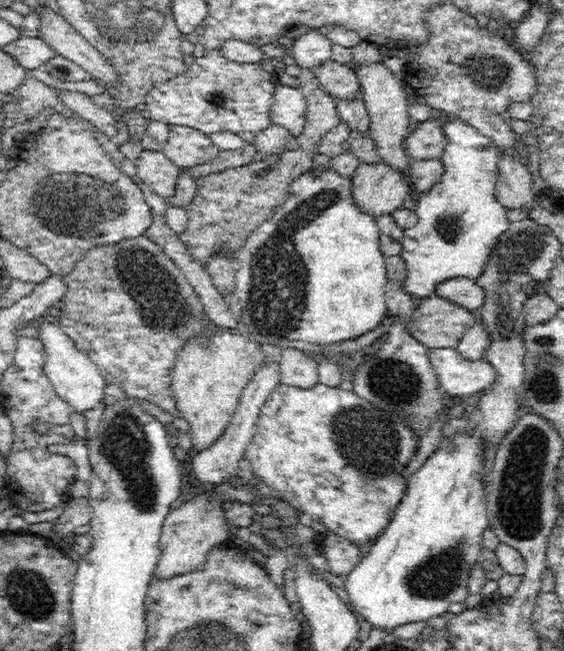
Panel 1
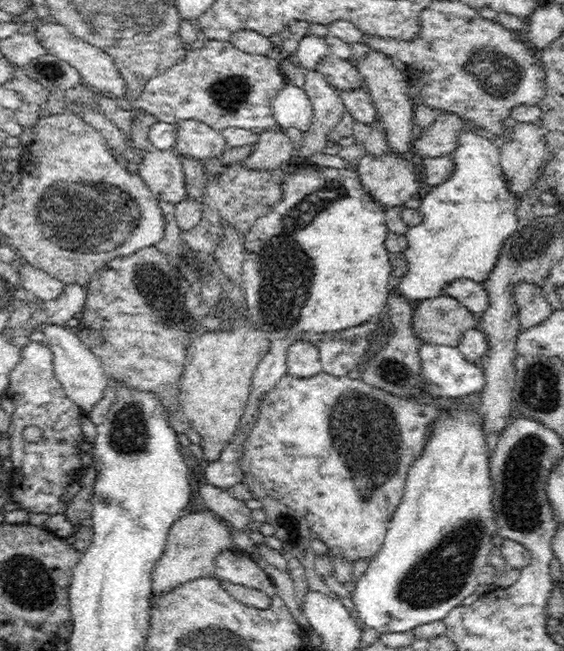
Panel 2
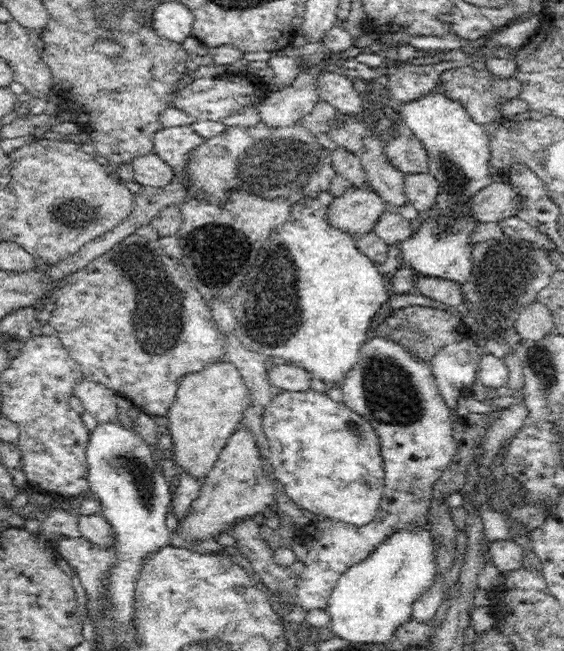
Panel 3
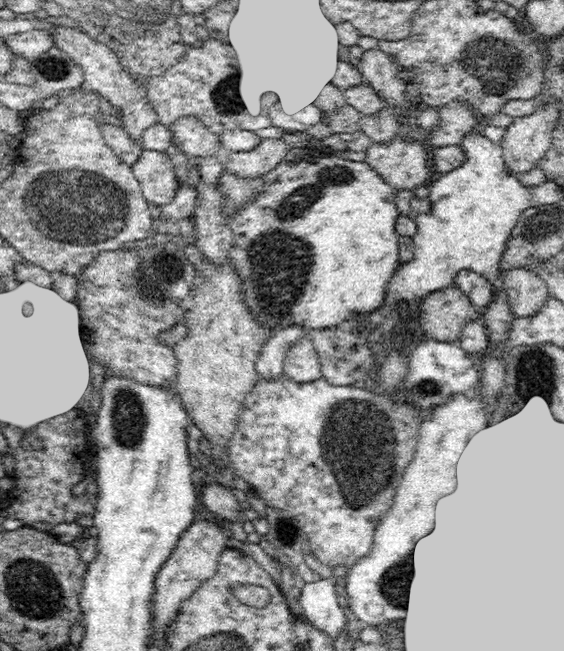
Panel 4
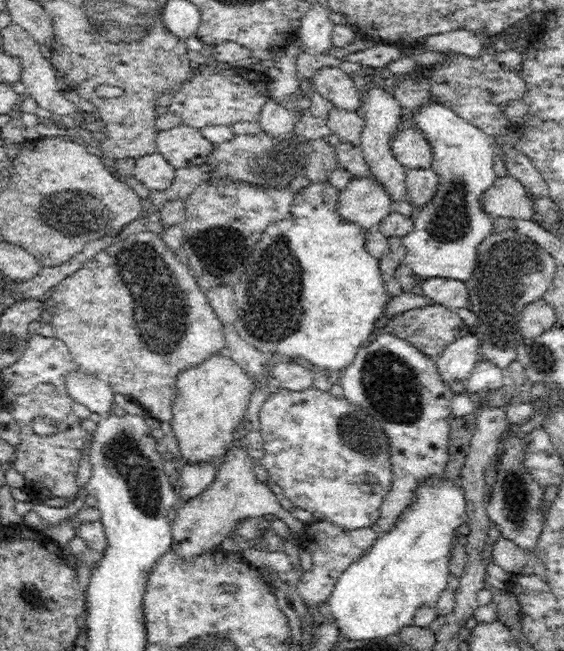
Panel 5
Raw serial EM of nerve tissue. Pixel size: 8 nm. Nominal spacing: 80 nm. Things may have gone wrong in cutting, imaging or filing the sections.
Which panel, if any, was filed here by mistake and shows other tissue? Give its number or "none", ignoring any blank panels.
none

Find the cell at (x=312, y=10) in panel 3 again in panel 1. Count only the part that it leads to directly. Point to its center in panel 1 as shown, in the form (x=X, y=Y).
(x=313, y=49)

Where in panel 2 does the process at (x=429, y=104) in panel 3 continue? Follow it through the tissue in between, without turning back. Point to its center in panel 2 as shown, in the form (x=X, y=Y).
(x=466, y=219)

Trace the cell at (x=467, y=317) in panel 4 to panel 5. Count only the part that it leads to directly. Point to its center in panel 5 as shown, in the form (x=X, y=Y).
(x=430, y=329)

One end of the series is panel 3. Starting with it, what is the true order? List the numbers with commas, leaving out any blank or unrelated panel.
3, 5, 1, 2, 4

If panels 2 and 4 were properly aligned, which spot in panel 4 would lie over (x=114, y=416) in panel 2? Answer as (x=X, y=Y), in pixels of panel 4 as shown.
(x=110, y=418)

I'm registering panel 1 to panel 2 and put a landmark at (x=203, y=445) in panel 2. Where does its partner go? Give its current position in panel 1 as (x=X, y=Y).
(x=198, y=438)

